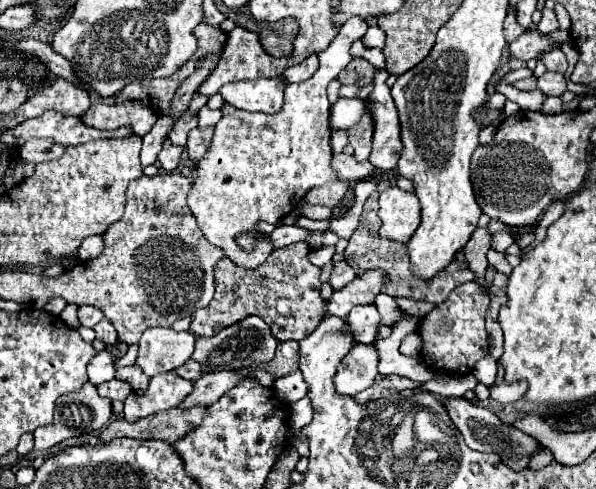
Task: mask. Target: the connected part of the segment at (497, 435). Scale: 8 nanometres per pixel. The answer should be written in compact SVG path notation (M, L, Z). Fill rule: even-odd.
M450 396L450 398L444 398L444 400L446 400L446 404L444 404L446 412L450 414L452 422L456 424L456 428L460 430L460 434L464 436L466 444L468 444L472 450L478 450L478 452L500 452L500 454L504 454L504 456L508 456L508 452L510 452L512 456L524 456L524 454L532 456L532 454L538 452L540 444L538 444L532 436L528 436L528 434L516 430L514 426L502 424L502 422L496 418L496 414L490 412L488 408L476 406L476 404L472 404L470 400L458 398L458 396Z

